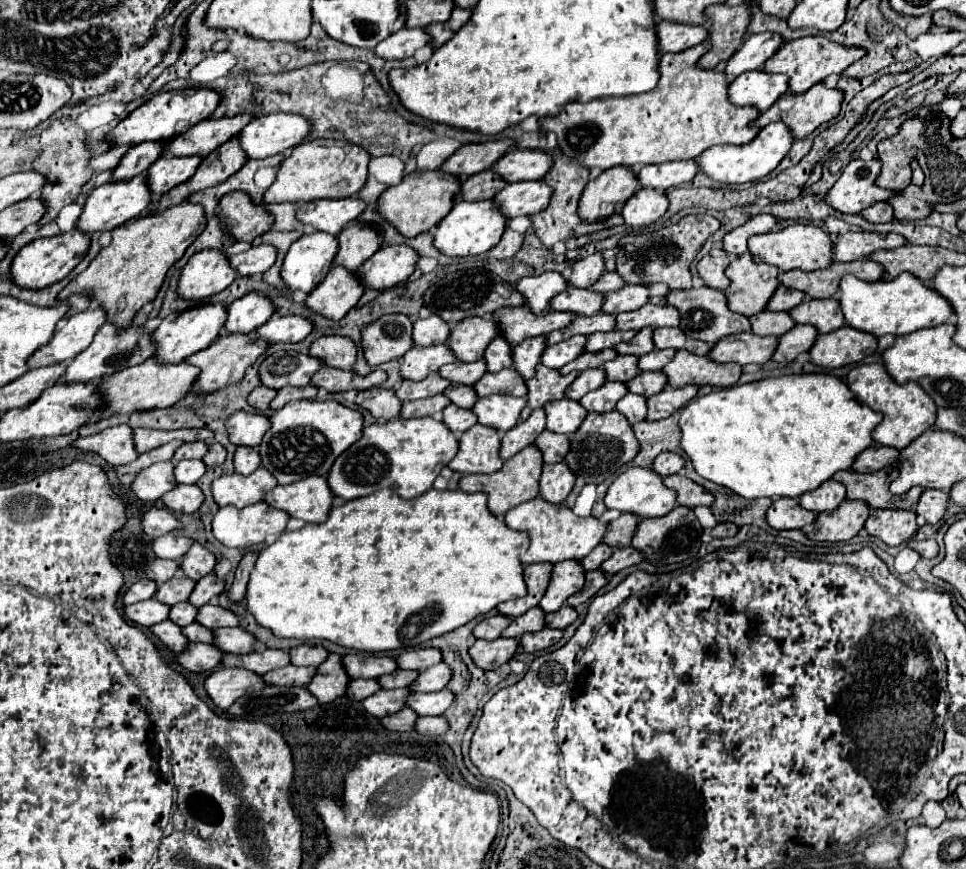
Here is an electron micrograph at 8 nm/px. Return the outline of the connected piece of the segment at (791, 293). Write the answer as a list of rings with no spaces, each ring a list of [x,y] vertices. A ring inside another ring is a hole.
[[[781,285],[777,287],[775,295],[771,297],[767,309],[771,311],[791,311],[793,307],[797,307],[803,301],[803,293],[799,293],[797,289],[783,289]]]

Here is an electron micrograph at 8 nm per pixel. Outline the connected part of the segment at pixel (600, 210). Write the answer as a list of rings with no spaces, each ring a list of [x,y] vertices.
[[[611,167],[587,183],[579,199],[579,217],[583,221],[601,221],[621,211],[623,203],[639,189],[639,183],[627,167]]]

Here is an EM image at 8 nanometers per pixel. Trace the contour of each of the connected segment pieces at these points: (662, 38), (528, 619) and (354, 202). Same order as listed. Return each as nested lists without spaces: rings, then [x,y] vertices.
[[[657,21],[655,29],[657,29],[659,55],[669,51],[675,53],[675,51],[689,49],[707,37],[707,29],[703,27],[687,27],[687,25],[669,23],[669,21]]]
[[[533,607],[533,609],[529,609],[525,615],[515,617],[515,619],[511,621],[511,625],[503,631],[503,637],[521,637],[523,633],[529,633],[529,631],[541,631],[543,627],[545,627],[545,615],[543,615],[543,609]]]
[[[319,199],[297,209],[297,221],[303,225],[311,225],[315,231],[327,231],[337,235],[347,223],[355,221],[365,203],[359,199]]]

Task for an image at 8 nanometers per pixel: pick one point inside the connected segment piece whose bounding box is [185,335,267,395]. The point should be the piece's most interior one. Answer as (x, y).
(223, 363)

